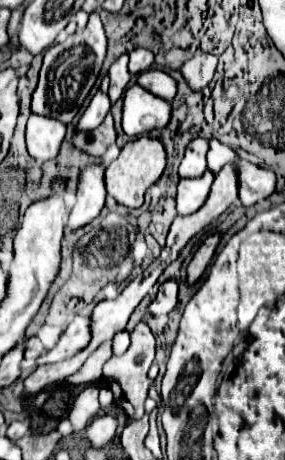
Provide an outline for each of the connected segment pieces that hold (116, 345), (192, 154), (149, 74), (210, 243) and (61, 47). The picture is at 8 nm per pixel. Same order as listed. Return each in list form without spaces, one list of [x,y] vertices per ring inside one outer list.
[[[119,332],[115,338],[113,338],[113,354],[115,356],[123,356],[129,348],[129,332]]]
[[[195,138],[185,152],[185,158],[179,166],[179,176],[181,178],[195,178],[195,176],[203,176],[203,172],[207,170],[205,164],[205,156],[207,156],[207,140],[203,138]]]
[[[149,68],[149,70],[145,70],[143,74],[139,74],[137,76],[137,82],[145,88],[145,90],[149,90],[149,92],[153,92],[155,96],[159,96],[159,98],[163,98],[163,100],[173,100],[175,98],[175,94],[177,94],[177,82],[175,82],[175,78],[173,76],[169,76],[165,70],[159,70],[159,68]]]
[[[215,234],[215,236],[209,236],[209,238],[201,244],[201,248],[199,248],[197,254],[193,256],[193,260],[189,262],[189,266],[187,266],[187,284],[189,284],[189,286],[193,286],[193,284],[203,276],[205,268],[209,266],[211,258],[213,258],[213,252],[215,252],[215,248],[217,248],[217,242],[219,242],[219,236],[217,236],[217,234]]]
[[[95,12],[91,14],[89,24],[83,30],[77,30],[77,34],[67,38],[67,42],[55,44],[45,52],[39,84],[33,92],[31,112],[39,116],[51,116],[55,120],[61,120],[63,124],[69,124],[79,112],[91,88],[95,86],[105,56],[107,56],[107,36],[99,20],[99,14]]]

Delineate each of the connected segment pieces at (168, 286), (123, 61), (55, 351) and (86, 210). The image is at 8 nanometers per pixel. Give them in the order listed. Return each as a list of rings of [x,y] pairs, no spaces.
[[[169,280],[169,282],[161,284],[157,296],[149,304],[149,314],[155,316],[155,318],[169,314],[175,308],[175,304],[177,304],[177,282]]]
[[[125,54],[125,56],[117,58],[113,62],[113,66],[111,66],[111,86],[109,86],[109,100],[111,100],[111,104],[115,104],[123,96],[129,80],[131,80],[129,70],[127,70],[127,60],[129,60],[129,56]]]
[[[77,316],[63,332],[59,344],[49,352],[45,352],[37,360],[37,365],[55,364],[59,360],[75,356],[75,352],[81,352],[89,342],[89,330],[91,330],[91,316]]]
[[[93,164],[81,170],[81,182],[77,190],[77,202],[69,214],[67,228],[71,232],[93,222],[105,204],[105,164]]]

